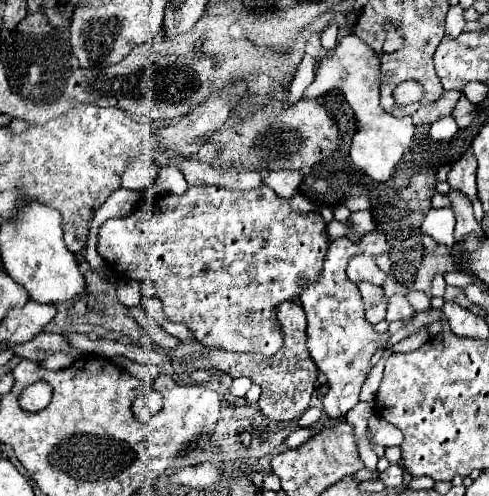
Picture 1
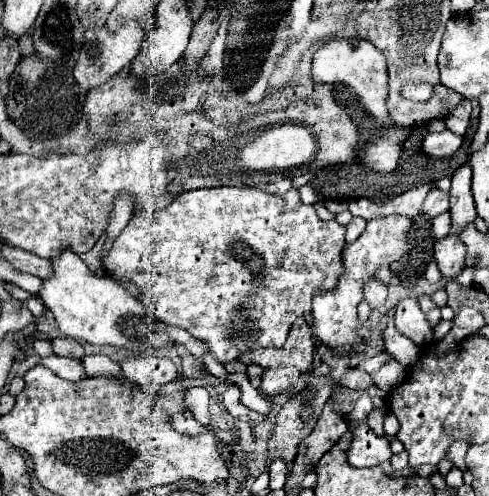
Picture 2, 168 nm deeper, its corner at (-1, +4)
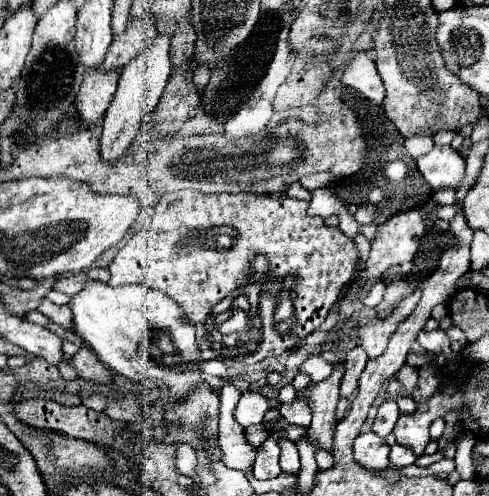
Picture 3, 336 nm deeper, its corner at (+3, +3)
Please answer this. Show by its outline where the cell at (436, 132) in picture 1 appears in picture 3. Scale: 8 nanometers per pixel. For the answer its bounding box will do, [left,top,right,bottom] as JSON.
[417,146,465,192]

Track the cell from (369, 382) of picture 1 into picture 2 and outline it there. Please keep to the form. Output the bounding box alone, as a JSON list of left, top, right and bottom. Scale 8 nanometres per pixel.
[395,299,433,345]

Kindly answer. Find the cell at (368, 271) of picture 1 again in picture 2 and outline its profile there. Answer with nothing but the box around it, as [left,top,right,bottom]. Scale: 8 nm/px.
[363,277,387,309]

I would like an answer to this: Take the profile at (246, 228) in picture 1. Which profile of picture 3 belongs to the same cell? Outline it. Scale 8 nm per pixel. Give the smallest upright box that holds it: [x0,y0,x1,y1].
[109,190,359,362]

